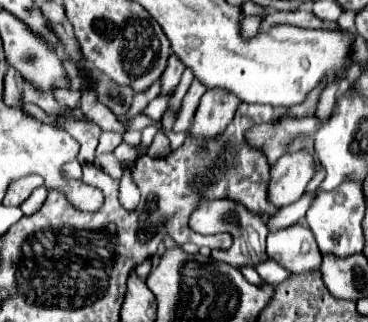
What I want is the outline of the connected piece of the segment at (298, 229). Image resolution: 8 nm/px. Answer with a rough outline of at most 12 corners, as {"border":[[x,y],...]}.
{"border":[[300,223],[268,233],[266,253],[290,273],[314,271],[322,255]]}

